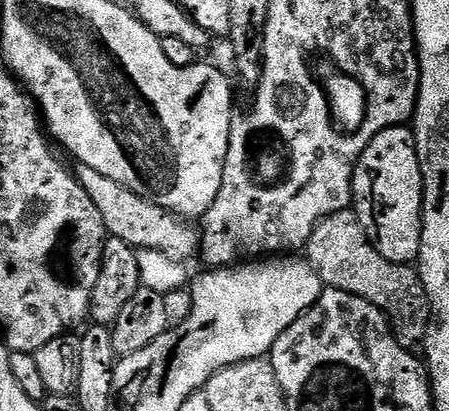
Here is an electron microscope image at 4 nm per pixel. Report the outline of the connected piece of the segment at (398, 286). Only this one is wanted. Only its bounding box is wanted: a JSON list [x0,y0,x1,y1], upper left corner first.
[306,209,430,348]

